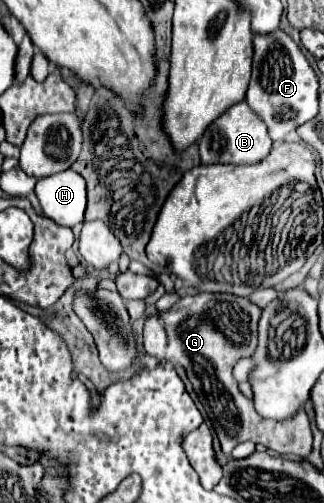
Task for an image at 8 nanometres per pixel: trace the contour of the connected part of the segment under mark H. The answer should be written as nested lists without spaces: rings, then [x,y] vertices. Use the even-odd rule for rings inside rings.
[[[68,169],[36,183],[36,197],[42,213],[56,225],[74,227],[82,223],[86,209],[86,185],[82,177]]]

